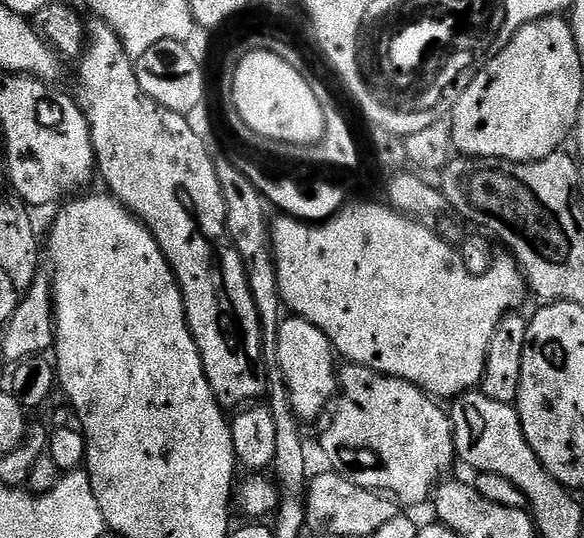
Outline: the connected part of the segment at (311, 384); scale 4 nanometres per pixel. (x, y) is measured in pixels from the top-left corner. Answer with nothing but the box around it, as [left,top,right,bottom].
[278,316,339,423]

